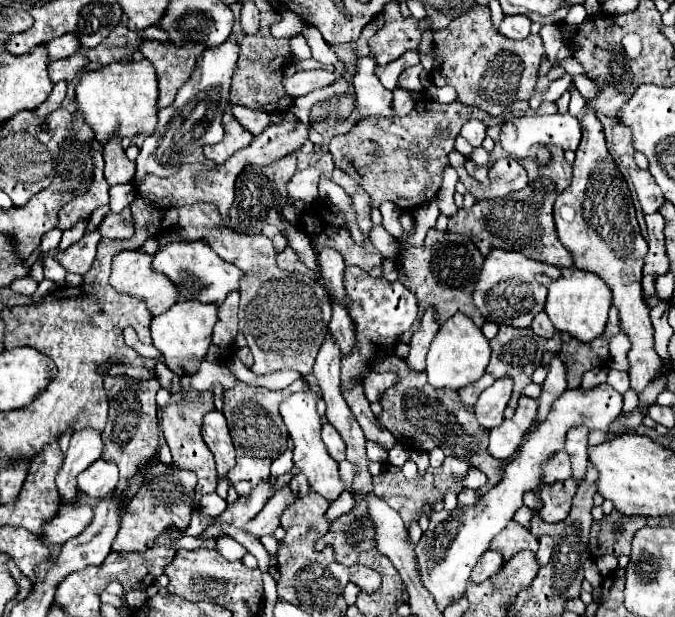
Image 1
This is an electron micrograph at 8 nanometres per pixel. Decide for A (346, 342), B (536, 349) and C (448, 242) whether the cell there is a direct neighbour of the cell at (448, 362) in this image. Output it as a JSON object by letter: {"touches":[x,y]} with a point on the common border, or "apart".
{"A":"apart","B":{"touches":[490,355]},"C":{"touches":[466,316]}}

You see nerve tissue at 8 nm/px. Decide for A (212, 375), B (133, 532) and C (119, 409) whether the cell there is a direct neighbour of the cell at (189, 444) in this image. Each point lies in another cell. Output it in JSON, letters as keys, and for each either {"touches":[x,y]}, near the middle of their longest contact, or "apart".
{"A":{"touches":[195,388]},"B":{"touches":[195,484]},"C":{"touches":[161,432]}}

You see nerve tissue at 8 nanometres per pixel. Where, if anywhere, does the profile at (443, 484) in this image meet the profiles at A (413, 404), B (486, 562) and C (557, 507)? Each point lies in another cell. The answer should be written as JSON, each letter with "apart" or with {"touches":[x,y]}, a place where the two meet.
{"A":{"touches":[459,458]},"B":"apart","C":"apart"}

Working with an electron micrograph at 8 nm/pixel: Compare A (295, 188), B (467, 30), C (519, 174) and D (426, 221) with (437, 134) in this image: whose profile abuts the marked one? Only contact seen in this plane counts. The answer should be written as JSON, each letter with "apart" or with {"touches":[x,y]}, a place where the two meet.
{"A":{"touches":[332,158]},"B":{"touches":[479,109]},"C":{"touches":[448,157]},"D":{"touches":[421,204]}}

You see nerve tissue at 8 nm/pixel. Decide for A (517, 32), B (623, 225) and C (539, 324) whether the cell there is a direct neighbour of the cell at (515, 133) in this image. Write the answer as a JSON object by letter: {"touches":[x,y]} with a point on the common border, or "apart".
{"A":"apart","B":{"touches":[581,135]},"C":"apart"}

